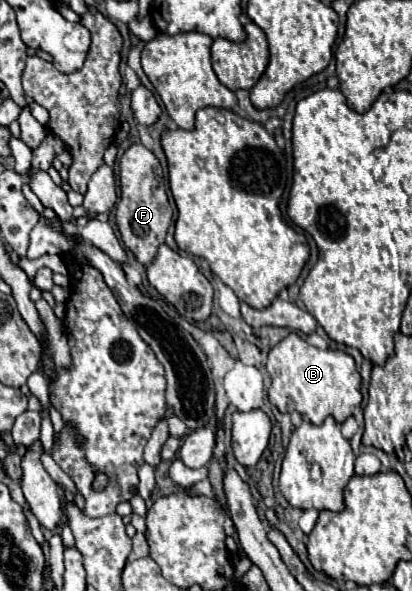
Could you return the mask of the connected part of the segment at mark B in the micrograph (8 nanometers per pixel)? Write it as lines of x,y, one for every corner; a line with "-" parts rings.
297,333
287,335
281,343
277,343
269,351
267,371
271,375
269,401
281,413
299,411
309,417
311,423
321,425
327,415
331,415
337,423
343,423
351,417
353,409
361,405
361,377
355,369
355,361
351,355
333,349
317,349
301,339

